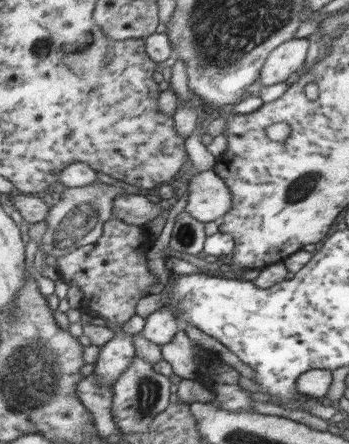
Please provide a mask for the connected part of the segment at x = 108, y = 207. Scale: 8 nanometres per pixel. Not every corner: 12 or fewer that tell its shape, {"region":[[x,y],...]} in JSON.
{"region":[[121,186],[64,190],[45,218],[44,254],[95,243]]}

